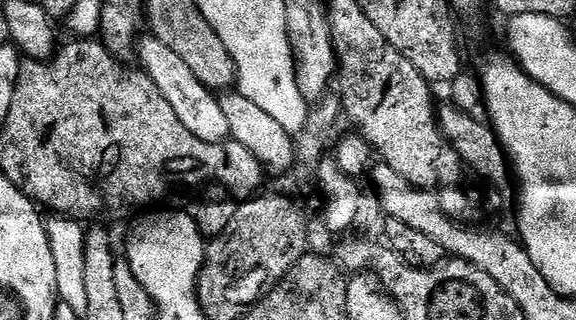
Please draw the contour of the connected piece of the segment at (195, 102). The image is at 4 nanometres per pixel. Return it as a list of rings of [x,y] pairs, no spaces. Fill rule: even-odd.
[[[146,34],[137,41],[137,56],[139,62],[142,63],[139,64],[141,71],[150,76],[152,82],[156,82],[156,90],[160,90],[160,94],[164,94],[164,99],[168,102],[168,106],[172,106],[176,118],[180,118],[180,122],[184,122],[185,128],[192,130],[192,134],[196,134],[196,138],[200,138],[204,142],[220,144],[229,137],[228,114],[224,114],[224,110],[220,110],[218,96],[211,88],[204,86],[204,82],[200,82],[200,78],[196,78],[196,74],[192,74],[188,62],[184,62],[184,58],[180,58],[180,54],[176,54],[176,50],[164,46],[164,42],[160,42],[152,34]]]

